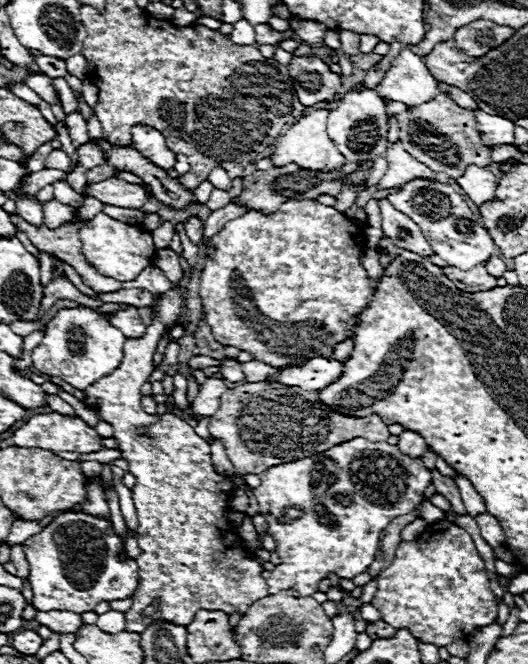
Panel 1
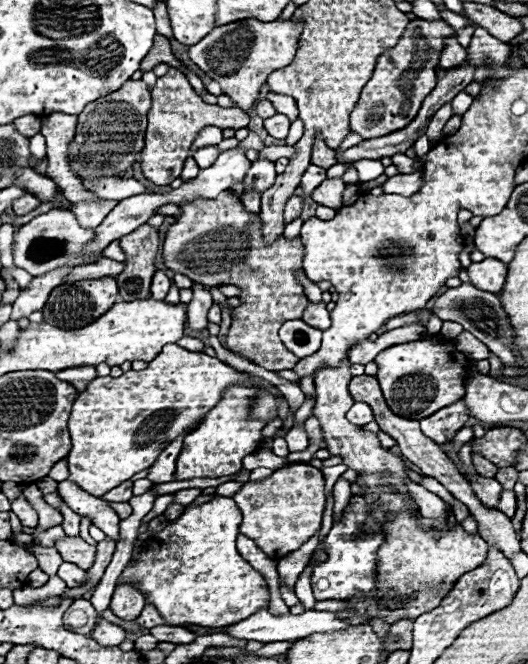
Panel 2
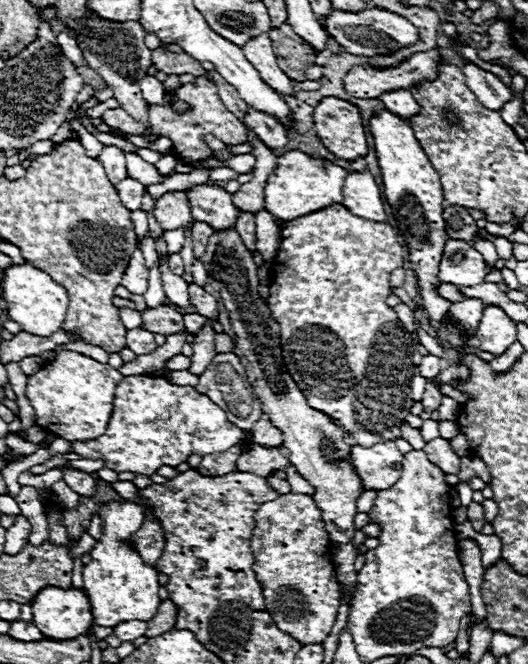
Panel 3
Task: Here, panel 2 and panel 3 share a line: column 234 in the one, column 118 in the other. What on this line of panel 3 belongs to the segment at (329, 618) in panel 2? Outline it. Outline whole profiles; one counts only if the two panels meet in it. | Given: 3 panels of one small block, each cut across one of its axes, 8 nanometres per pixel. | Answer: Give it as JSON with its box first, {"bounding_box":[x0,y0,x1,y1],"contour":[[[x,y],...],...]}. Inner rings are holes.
{"bounding_box":[112,620,148,642],"contour":[[[132,620],[132,622],[120,622],[120,624],[114,626],[112,634],[116,638],[120,638],[122,642],[132,642],[132,640],[144,636],[146,628],[148,628],[146,622],[136,622],[136,620]]]}

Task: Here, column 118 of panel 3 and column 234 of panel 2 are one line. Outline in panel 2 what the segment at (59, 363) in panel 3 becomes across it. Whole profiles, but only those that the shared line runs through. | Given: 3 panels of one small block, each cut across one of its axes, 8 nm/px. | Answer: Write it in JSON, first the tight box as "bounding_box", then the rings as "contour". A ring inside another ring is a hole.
{"bounding_box":[66,344,278,498],"contour":[[[176,344],[164,346],[164,350],[158,354],[158,358],[154,358],[150,362],[150,366],[146,370],[140,370],[140,372],[130,370],[118,378],[112,378],[112,376],[94,378],[86,386],[86,390],[80,392],[80,396],[74,400],[72,414],[68,420],[68,428],[72,434],[72,450],[66,456],[68,468],[70,468],[68,480],[72,480],[78,488],[88,492],[90,496],[96,496],[96,498],[104,496],[112,488],[120,486],[124,480],[130,480],[136,472],[150,468],[154,464],[154,460],[158,458],[158,454],[176,436],[180,436],[190,424],[200,422],[220,402],[222,392],[230,384],[256,386],[260,390],[256,404],[254,404],[254,410],[252,410],[252,418],[270,422],[272,418],[278,416],[276,398],[270,392],[266,392],[262,386],[258,386],[250,378],[238,374],[232,366],[220,362],[218,358],[206,356],[202,352],[190,352],[190,350],[180,348]]]}

